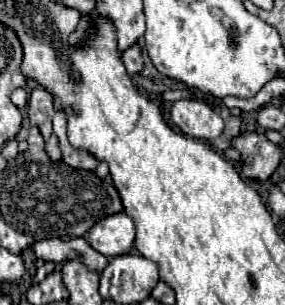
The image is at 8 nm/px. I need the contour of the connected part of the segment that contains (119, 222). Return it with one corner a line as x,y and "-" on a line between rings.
121,211
97,221
87,233
89,245
105,257
117,257
127,253
135,241
135,225

